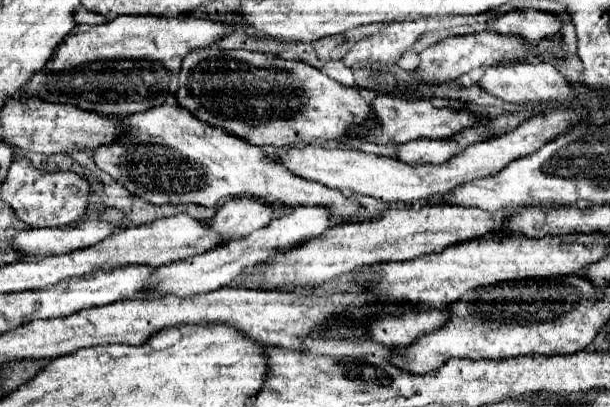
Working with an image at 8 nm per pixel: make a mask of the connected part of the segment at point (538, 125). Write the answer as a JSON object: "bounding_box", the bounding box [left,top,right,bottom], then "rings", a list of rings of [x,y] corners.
{"bounding_box":[273,107,585,203],"rings":[[[585,107],[553,109],[551,113],[535,115],[505,135],[491,137],[491,139],[469,145],[467,149],[459,151],[459,155],[453,155],[449,161],[441,165],[411,167],[391,157],[381,157],[381,155],[363,153],[355,149],[323,149],[323,147],[313,147],[313,145],[307,145],[303,149],[281,151],[279,155],[273,155],[273,159],[283,163],[293,175],[301,175],[303,179],[323,183],[325,187],[331,187],[331,189],[339,189],[339,191],[349,189],[355,195],[371,195],[385,203],[427,201],[433,195],[451,193],[455,187],[461,187],[463,183],[471,183],[473,179],[483,179],[483,177],[491,177],[499,173],[511,161],[535,153],[545,143],[569,131],[575,123],[579,123],[583,115],[585,115]]]}

